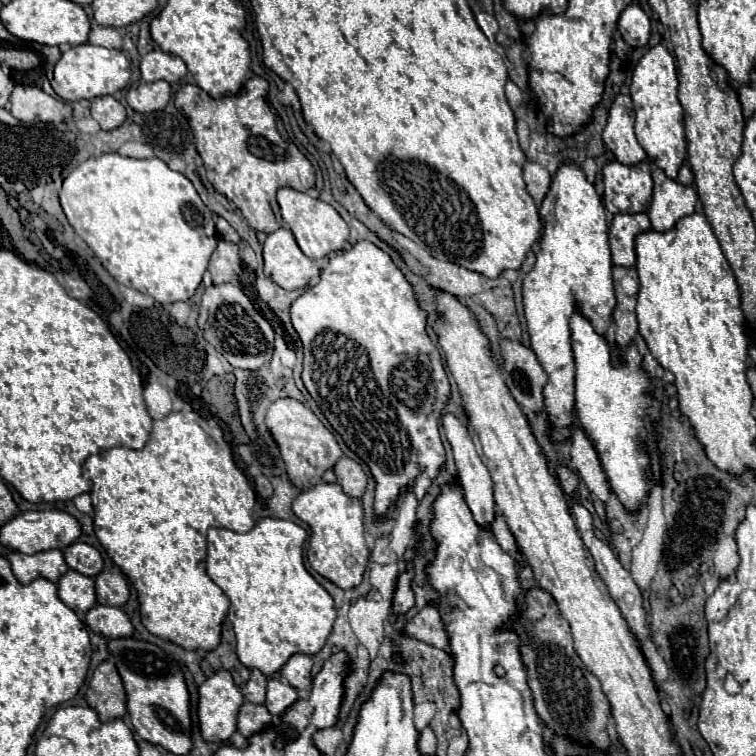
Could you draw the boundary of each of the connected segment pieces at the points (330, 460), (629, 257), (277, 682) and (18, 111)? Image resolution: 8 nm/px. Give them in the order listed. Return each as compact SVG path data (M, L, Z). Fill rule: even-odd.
M277 399L265 415L265 425L279 445L289 479L301 489L311 489L313 485L317 485L323 473L331 469L341 457L341 447L335 435L317 419L317 415L307 405L303 405L297 399Z
M617 213L609 229L609 247L613 263L621 267L635 265L635 237L637 233L649 231L651 223L647 213Z
M275 677L269 679L265 707L269 709L269 713L273 713L273 717L281 717L295 701L297 701L297 689L295 687L291 687L283 679L275 679Z
M17 85L11 93L11 115L19 121L25 123L61 123L67 117L71 117L71 105L55 99L51 95L47 95L45 91L41 91L39 87L25 87L25 85Z

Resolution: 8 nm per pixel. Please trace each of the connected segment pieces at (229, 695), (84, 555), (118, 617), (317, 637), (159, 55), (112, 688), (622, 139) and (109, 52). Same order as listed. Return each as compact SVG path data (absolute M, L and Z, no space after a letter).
M221 669L199 687L201 735L209 743L223 743L237 731L237 713L245 703L231 673Z
M77 541L77 543L69 545L63 553L65 553L65 561L67 561L69 569L73 569L77 573L83 573L87 577L95 577L103 569L101 553L87 543Z
M95 605L87 613L87 627L103 635L107 639L121 639L121 637L133 637L133 623L129 615L121 607L109 607L109 605Z
M265 517L247 533L211 527L207 533L207 575L229 597L230 607L226 623L233 625L237 639L237 657L249 669L261 669L267 677L277 673L285 661L295 653L315 655L325 645L337 611L333 597L315 581L303 565L303 543L307 531L293 521Z
M153 49L141 57L141 77L145 83L153 81L169 81L175 83L187 75L187 67L181 57L165 53L161 49Z
M103 661L93 671L85 699L87 699L89 707L99 713L101 721L125 717L125 713L127 713L125 689L123 689L121 677L117 673L117 667L111 661Z
M617 93L609 107L607 125L603 129L603 141L613 151L617 161L641 161L641 157L645 157L645 151L635 139L633 121L635 109L631 95Z
M91 43L75 45L69 51L65 51L55 65L55 81L59 87L53 87L53 91L65 99L65 101L81 101L81 99L95 99L101 95L113 95L115 91L123 89L131 81L129 61L119 49L107 49L97 47Z

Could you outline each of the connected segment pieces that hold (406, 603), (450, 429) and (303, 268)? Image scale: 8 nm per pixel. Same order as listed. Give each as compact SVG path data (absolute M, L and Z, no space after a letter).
M411 569L399 575L397 589L393 593L393 605L391 605L395 613L407 613L415 605L415 595L411 591L411 579L413 579L413 571Z
M445 413L441 417L441 425L443 425L443 431L445 431L445 437L447 441L451 443L453 447L453 457L455 457L455 465L457 465L457 471L459 471L459 483L465 491L465 501L475 517L475 521L479 525L487 525L487 523L493 523L495 519L495 501L493 501L493 481L491 481L491 475L487 471L487 467L483 465L475 445L473 445L473 439L467 431L467 425L463 421L459 421L453 413Z
M287 227L267 235L267 241L263 243L263 259L265 275L287 291L307 287L315 277L319 277L319 267L303 255Z

